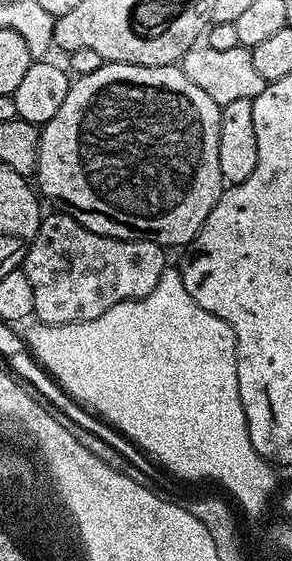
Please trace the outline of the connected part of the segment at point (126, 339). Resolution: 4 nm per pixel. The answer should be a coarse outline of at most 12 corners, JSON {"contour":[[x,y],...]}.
{"contour":[[165,269],[32,324],[61,388],[165,471],[260,510],[226,320]]}

